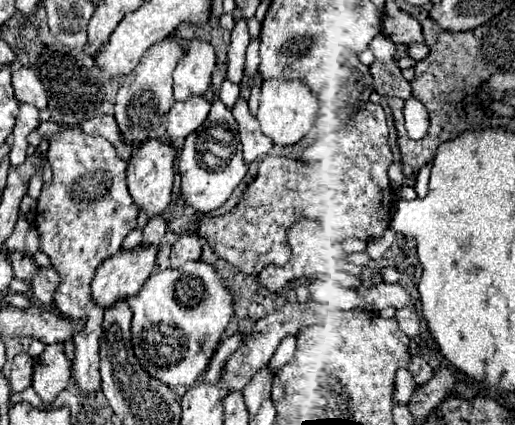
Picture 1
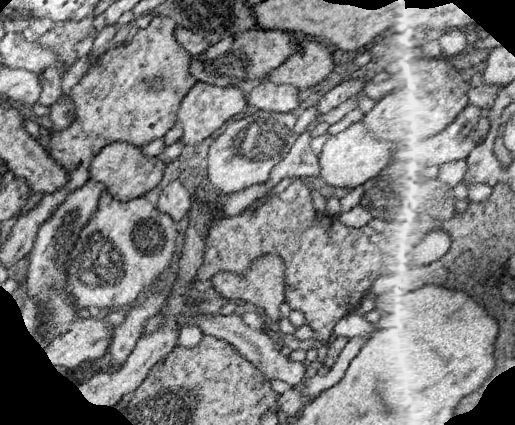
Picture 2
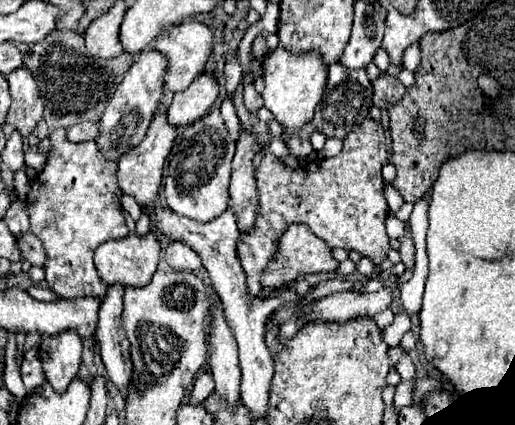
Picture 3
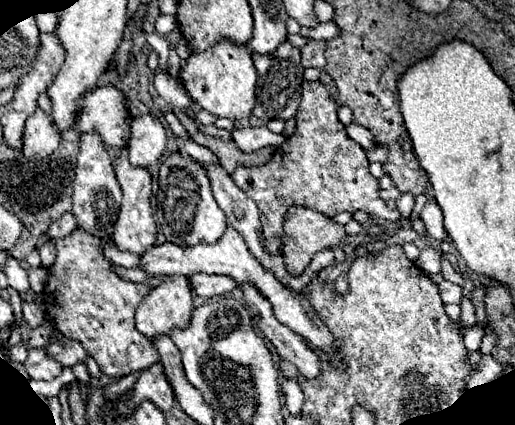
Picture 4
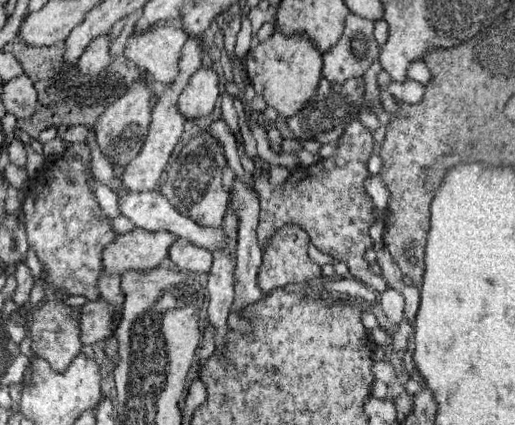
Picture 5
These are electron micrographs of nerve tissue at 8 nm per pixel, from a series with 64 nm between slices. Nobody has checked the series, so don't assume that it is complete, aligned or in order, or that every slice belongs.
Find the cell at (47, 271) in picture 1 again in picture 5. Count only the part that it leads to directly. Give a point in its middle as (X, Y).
(10, 245)

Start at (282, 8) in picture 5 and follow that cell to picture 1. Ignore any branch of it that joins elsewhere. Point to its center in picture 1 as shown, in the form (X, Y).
(300, 37)

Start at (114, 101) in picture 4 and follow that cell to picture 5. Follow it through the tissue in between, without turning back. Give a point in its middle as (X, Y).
(157, 51)

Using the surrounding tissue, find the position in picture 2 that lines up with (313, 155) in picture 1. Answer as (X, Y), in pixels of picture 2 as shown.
(336, 208)

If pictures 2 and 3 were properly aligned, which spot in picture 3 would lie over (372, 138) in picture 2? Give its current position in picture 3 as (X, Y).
(294, 67)

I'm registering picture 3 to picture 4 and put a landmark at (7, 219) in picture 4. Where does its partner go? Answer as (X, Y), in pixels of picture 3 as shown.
(33, 103)

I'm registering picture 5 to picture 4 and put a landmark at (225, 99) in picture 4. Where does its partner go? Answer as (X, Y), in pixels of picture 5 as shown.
(278, 96)

